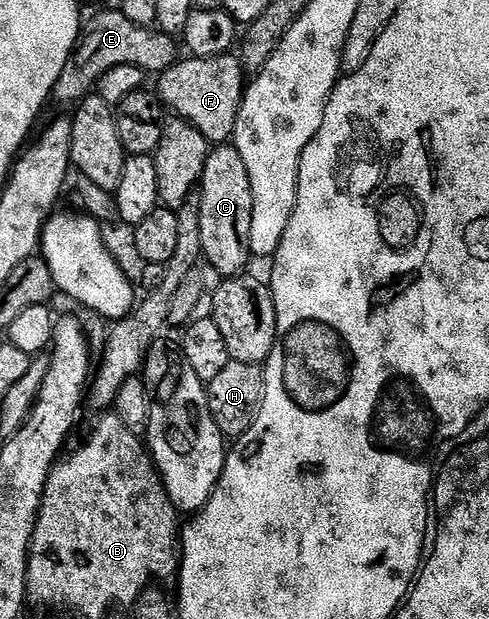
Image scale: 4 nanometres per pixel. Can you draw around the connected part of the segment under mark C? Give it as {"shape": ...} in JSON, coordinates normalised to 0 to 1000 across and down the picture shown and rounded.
{"shape":[[[472,231],[436,237],[421,255],[405,299],[409,357],[413,359],[415,418],[452,447],[489,446],[511,422],[511,365],[515,363],[515,309],[503,262]]]}

